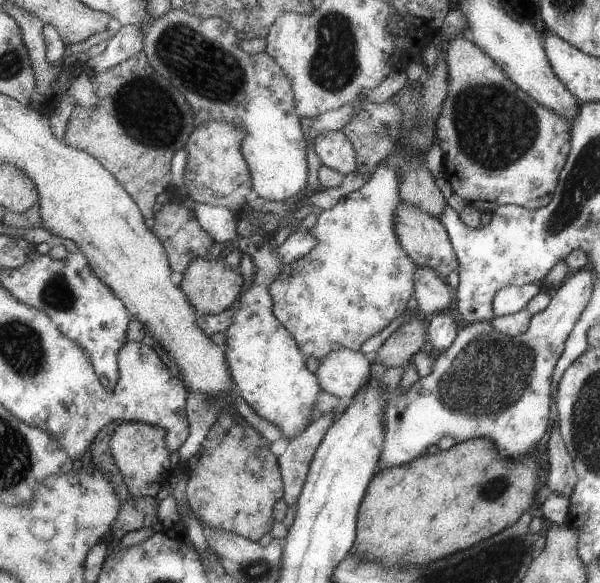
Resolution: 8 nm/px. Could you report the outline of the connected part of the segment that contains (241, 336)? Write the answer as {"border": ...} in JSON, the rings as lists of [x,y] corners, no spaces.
{"border":[[[299,228],[290,233],[277,248],[270,248],[269,241],[258,234],[238,236],[238,249],[251,257],[256,271],[248,288],[239,294],[238,308],[231,324],[220,337],[225,342],[222,344],[226,346],[226,359],[231,378],[234,378],[232,392],[240,395],[259,418],[273,423],[283,437],[291,440],[309,424],[307,420],[319,394],[318,378],[305,368],[295,339],[275,316],[269,286],[277,278],[281,266],[305,256],[315,246],[316,238],[308,230]]]}

